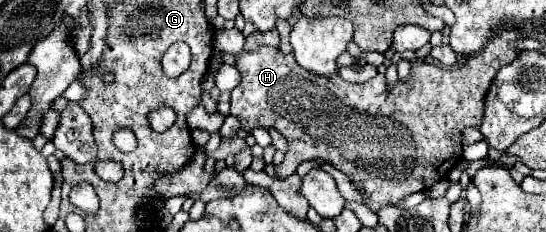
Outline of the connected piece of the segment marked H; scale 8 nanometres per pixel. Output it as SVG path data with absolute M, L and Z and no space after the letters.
M507 20L507 22L503 22L503 24L499 26L499 30L495 30L495 36L487 40L487 44L479 50L479 54L475 54L475 56L471 56L471 58L467 60L467 64L465 64L463 68L445 70L445 68L435 66L435 64L415 64L415 66L411 66L411 72L409 72L407 80L405 80L405 82L397 80L395 86L393 86L393 90L387 90L387 80L385 80L383 74L377 74L373 80L363 82L363 84L351 84L351 82L345 82L341 76L329 76L329 78L327 78L327 76L313 74L313 72L301 68L301 66L295 62L295 56L293 56L293 54L281 54L277 48L267 48L267 46L263 46L263 48L257 48L255 52L241 52L241 54L237 56L237 70L241 72L241 78L243 78L243 80L241 80L241 84L231 92L231 114L241 120L241 128L245 128L245 130L253 130L255 126L263 126L263 128L275 126L275 128L283 134L283 138L287 140L288 150L285 153L283 162L275 167L277 178L287 178L287 176L295 174L297 166L299 166L303 160L323 158L325 162L333 164L337 170L341 170L343 174L347 174L347 176L351 178L353 186L357 186L357 190L361 190L361 192L365 194L365 198L369 200L369 210L377 214L379 208L399 204L399 202L405 200L407 196L411 196L411 194L415 194L415 192L421 192L421 190L429 190L435 182L447 178L449 170L461 160L461 154L463 154L463 150L461 150L461 134L463 134L463 130L465 130L467 126L475 126L475 128L481 126L483 112L485 112L485 96L487 96L487 90L489 90L489 86L491 86L495 74L497 74L505 64L513 62L513 60L519 56L521 50L515 48L515 42L521 40L521 38L523 38L523 32L519 32L517 24Z

